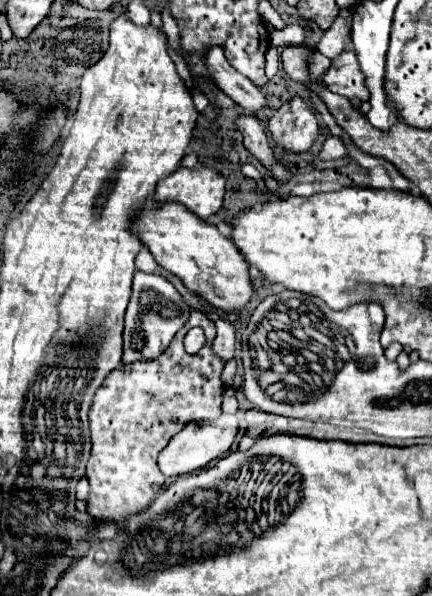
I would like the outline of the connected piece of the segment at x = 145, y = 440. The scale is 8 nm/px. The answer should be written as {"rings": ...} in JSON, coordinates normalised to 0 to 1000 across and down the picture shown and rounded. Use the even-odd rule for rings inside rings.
{"rings":[[[442,520],[433,544],[405,560],[405,570],[391,577],[391,584],[368,601],[345,604],[345,607],[313,607],[294,617],[289,614],[271,617],[238,638],[238,644],[229,648],[215,668],[215,681],[206,688],[215,752],[211,752],[211,768],[201,779],[201,805],[211,815],[201,846],[206,846],[211,866],[248,872],[248,876],[252,872],[271,876],[271,872],[289,872],[294,866],[308,866],[313,859],[336,856],[359,839],[359,832],[373,826],[382,812],[382,799],[373,795],[363,782],[363,762],[433,708],[465,701],[475,685],[512,685],[516,607],[488,587],[498,557],[502,550],[484,530],[475,530],[465,520]],[[447,547],[465,547],[475,554],[479,581],[470,581],[456,594],[433,594],[424,584],[424,567]]]}

